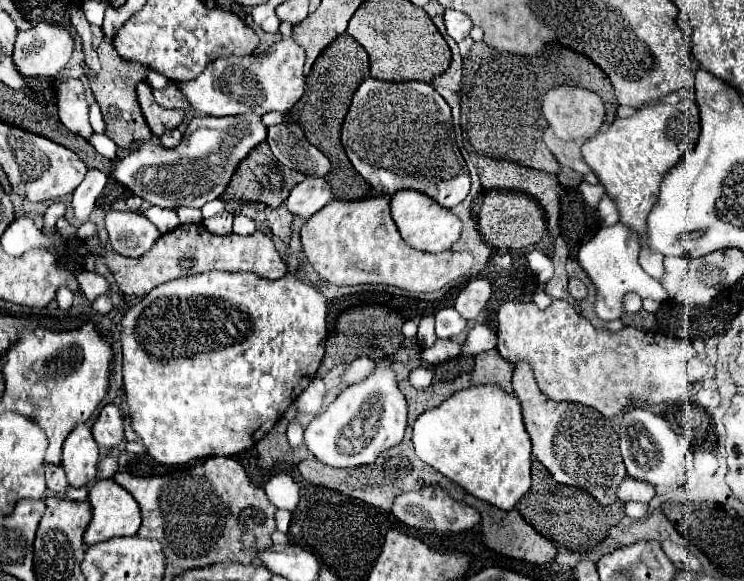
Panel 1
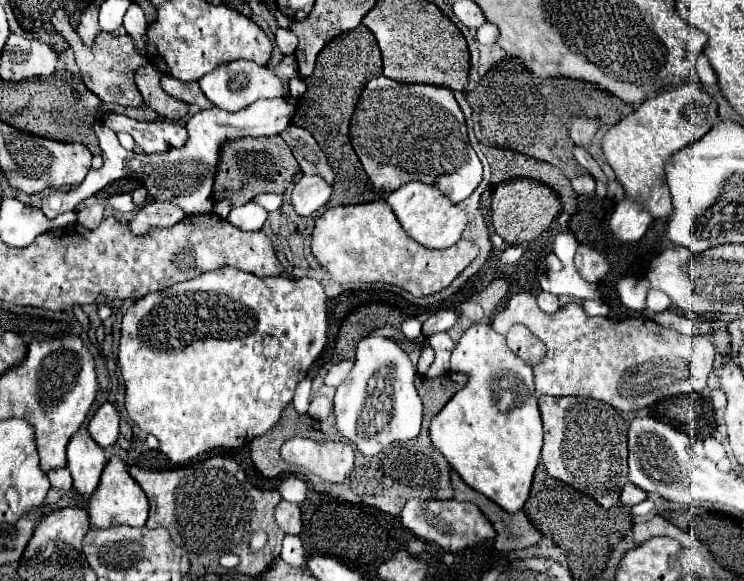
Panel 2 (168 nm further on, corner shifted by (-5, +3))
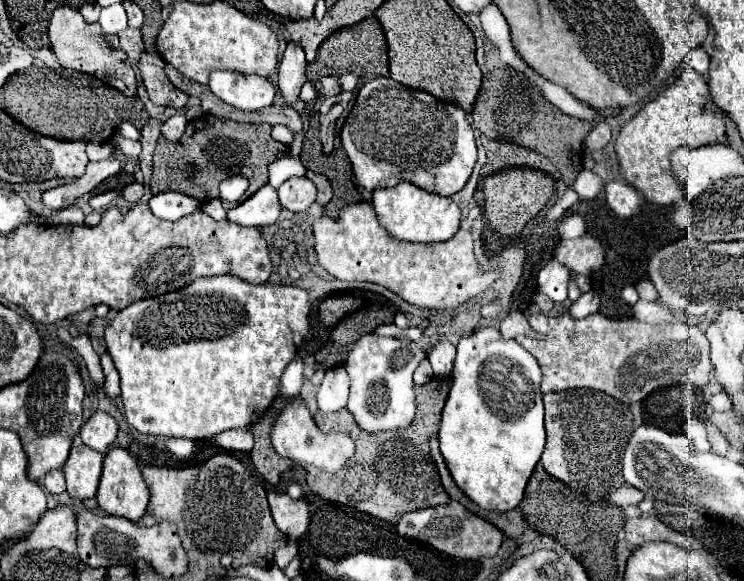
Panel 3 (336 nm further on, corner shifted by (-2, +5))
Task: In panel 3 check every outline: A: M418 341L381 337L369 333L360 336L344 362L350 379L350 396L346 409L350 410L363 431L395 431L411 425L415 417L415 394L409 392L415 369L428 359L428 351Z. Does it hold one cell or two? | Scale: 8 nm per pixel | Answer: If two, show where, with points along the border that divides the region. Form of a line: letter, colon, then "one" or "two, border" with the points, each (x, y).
A: one

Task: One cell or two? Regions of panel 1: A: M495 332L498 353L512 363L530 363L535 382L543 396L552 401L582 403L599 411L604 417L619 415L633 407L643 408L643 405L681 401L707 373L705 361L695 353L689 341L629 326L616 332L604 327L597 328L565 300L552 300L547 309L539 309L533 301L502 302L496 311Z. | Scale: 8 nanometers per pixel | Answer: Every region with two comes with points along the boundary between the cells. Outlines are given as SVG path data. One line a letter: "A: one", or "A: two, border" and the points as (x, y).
A: one

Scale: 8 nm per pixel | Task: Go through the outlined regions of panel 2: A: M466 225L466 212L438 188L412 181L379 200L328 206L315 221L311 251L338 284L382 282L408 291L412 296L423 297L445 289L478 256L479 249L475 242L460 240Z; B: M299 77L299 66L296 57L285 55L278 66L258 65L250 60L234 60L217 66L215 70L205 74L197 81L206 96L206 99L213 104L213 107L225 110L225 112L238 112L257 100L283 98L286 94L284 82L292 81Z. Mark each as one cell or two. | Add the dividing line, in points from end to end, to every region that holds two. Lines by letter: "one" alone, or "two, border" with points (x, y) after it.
A: two, border (384, 197), (401, 227), (418, 243), (428, 248), (440, 249), (449, 247), (459, 241)
B: one

